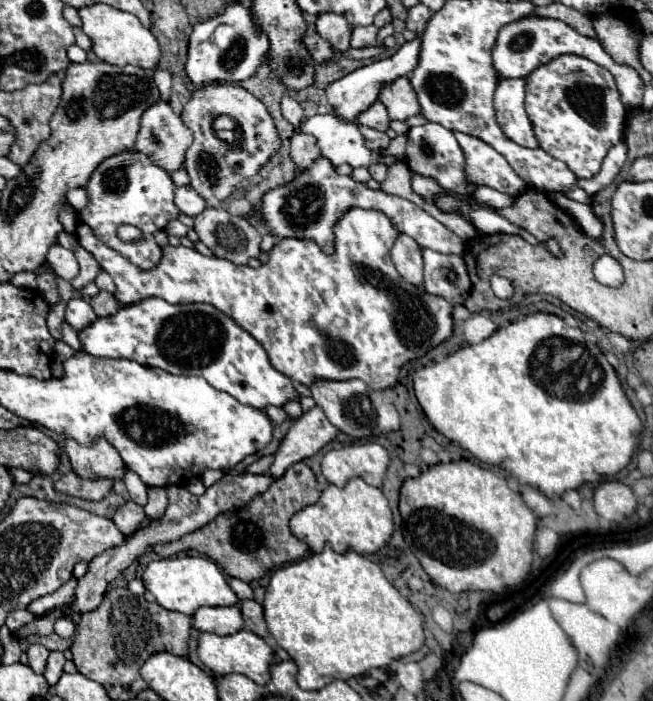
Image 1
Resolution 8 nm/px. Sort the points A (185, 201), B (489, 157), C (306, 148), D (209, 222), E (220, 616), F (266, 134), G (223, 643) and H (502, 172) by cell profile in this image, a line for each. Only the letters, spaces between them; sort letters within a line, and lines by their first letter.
A
B H
C
D
E
F
G

